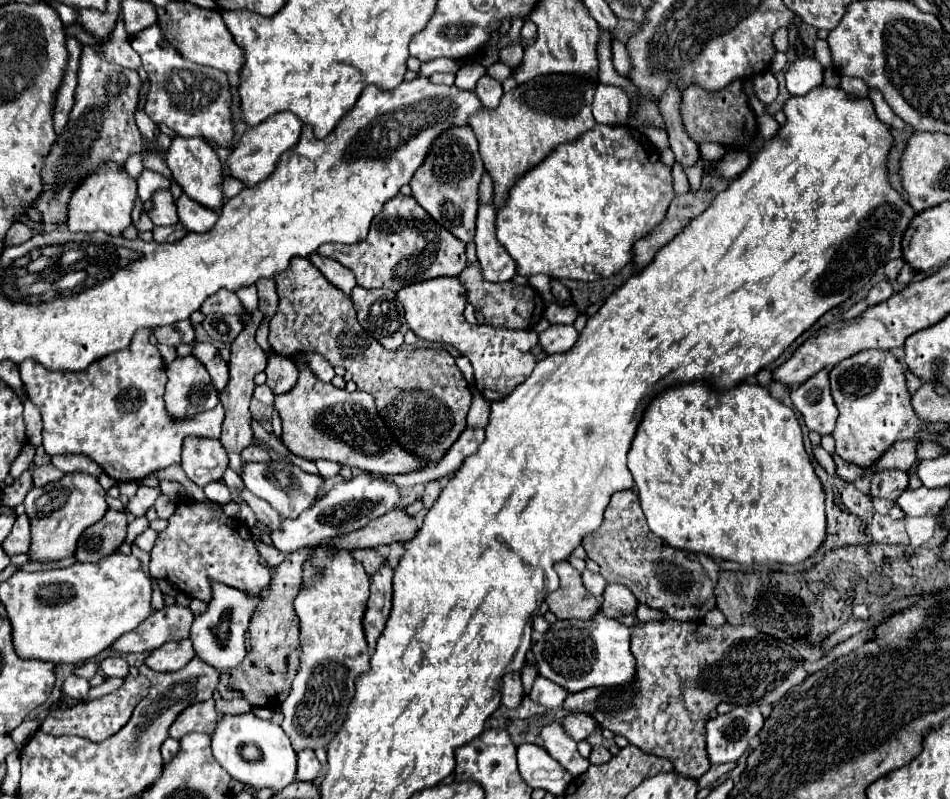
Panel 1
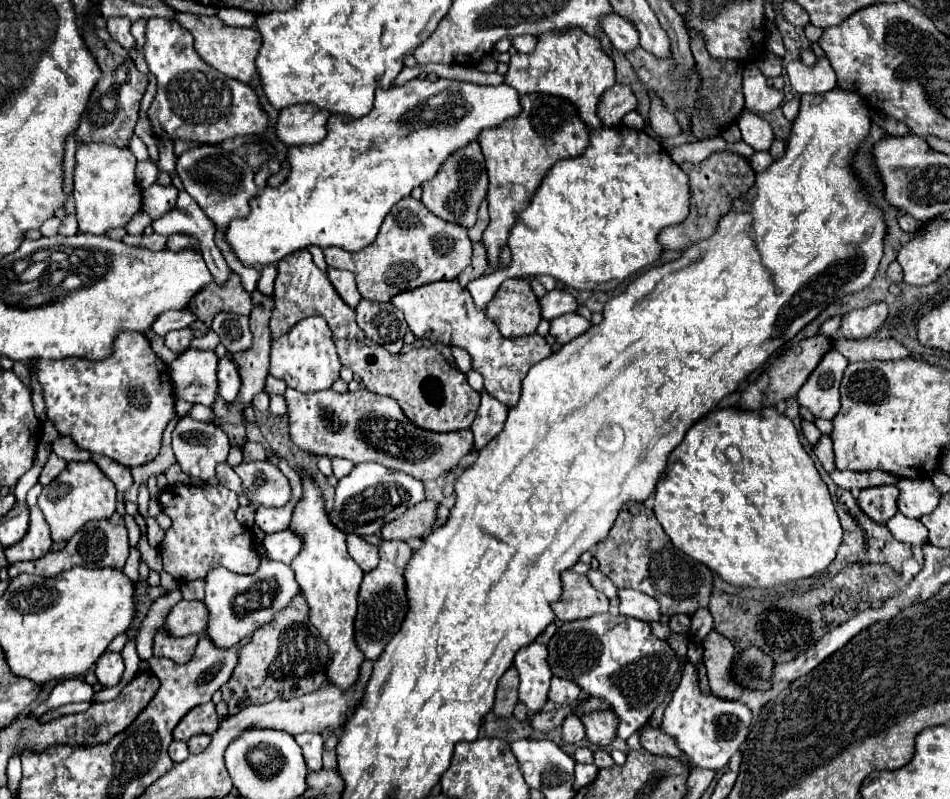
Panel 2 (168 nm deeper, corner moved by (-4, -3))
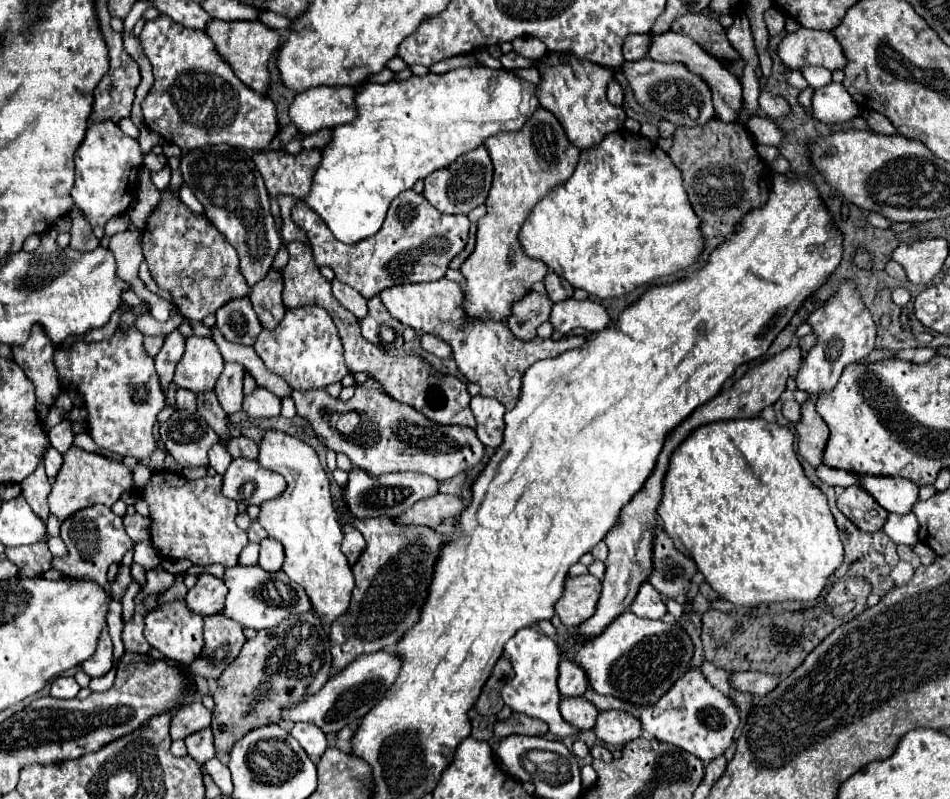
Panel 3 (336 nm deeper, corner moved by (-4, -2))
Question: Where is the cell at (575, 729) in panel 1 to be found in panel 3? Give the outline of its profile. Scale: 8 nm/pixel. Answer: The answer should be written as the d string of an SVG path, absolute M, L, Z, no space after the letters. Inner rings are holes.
M600 711L594 733L604 743L610 743L614 747L624 747L632 739L638 739L642 735L640 721L626 713L626 711Z

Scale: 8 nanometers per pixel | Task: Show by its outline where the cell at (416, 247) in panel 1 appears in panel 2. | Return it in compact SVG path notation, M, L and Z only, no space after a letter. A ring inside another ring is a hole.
M412 196L400 200L384 218L376 240L360 250L346 252L336 246L324 248L326 264L330 268L350 270L356 276L358 290L364 298L376 302L388 302L392 296L418 288L438 280L456 280L458 274L468 268L472 254L472 242L462 226L450 224L428 212L428 208Z

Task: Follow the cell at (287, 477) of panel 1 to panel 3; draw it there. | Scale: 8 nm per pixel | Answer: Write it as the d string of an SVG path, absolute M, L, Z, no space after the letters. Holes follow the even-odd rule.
M234 459L222 479L224 495L246 505L260 505L262 501L274 499L282 495L286 487L282 475L272 473L250 459Z

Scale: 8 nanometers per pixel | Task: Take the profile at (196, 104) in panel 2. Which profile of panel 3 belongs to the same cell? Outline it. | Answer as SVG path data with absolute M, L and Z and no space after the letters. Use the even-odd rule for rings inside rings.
M160 15L154 21L146 21L140 33L140 43L154 67L154 85L142 101L144 123L150 131L162 135L182 151L194 151L214 143L228 143L232 147L244 147L252 151L262 151L270 145L278 131L274 103L268 97L252 91L236 77L234 71L230 71L232 67L220 57L206 31L186 29L184 25L168 19L168 15Z

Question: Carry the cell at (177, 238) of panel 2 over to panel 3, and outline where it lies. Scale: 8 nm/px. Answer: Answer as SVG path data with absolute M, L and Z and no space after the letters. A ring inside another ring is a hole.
M168 187L160 191L160 201L148 215L148 223L142 229L142 251L156 285L172 293L181 313L188 319L202 321L208 313L214 313L230 299L246 297L250 293L246 279L240 273L234 247L224 239L224 235L220 235L220 231L216 231L208 217L192 215L192 211L188 211L180 199L172 199L172 195L168 195Z

